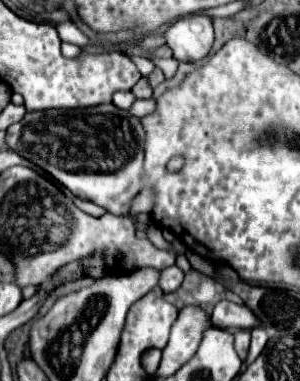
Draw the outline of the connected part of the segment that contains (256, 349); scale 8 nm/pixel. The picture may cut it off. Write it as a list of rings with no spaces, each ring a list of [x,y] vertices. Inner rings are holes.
[[[261,326],[253,328],[251,330],[251,348],[249,348],[249,354],[245,358],[245,364],[251,364],[263,352],[265,344],[267,344],[267,332],[263,332]]]

